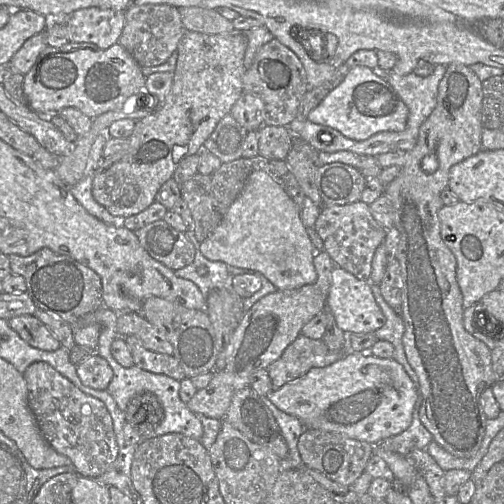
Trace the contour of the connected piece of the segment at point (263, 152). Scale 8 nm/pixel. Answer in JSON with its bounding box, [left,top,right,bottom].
[258,125,292,160]

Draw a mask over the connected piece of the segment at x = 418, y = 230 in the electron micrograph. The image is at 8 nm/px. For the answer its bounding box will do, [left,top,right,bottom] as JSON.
[385,64,496,458]

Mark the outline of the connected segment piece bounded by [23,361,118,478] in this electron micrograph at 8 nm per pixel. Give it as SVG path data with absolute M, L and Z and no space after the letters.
M47 362L30 364L23 373L28 403L46 441L67 456L80 476L97 478L108 471L118 456L112 417L99 399L79 390Z

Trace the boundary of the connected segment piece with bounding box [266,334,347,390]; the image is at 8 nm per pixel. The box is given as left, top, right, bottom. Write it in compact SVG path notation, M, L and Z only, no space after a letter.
M300 334L282 355L266 369L273 390L296 381L311 369L328 366L345 355L345 351L332 351L322 339L311 339Z

